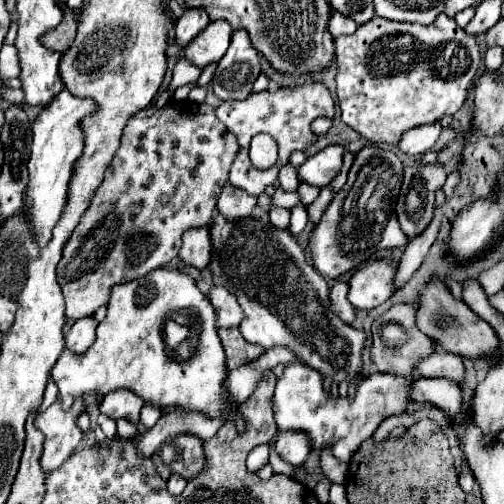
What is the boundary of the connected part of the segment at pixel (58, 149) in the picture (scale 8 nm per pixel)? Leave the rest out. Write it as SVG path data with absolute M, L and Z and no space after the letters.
M63 89L35 119L33 123L33 147L29 159L29 185L23 199L23 205L29 209L29 223L35 233L39 247L51 239L51 231L63 213L67 201L67 183L71 179L71 171L83 151L83 139L79 129L79 117L95 111L95 103L91 99L81 99Z

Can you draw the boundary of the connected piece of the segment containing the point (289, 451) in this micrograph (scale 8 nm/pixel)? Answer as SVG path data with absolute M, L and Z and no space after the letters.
M279 431L275 449L281 459L285 459L293 467L299 467L309 455L309 439L299 431Z

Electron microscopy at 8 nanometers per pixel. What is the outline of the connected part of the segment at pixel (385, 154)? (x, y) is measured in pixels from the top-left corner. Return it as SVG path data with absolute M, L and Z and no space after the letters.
M369 145L355 153L345 187L333 197L329 211L323 213L321 223L311 233L309 249L313 255L313 265L323 277L335 279L351 271L359 263L367 261L369 249L393 249L407 243L407 235L403 235L395 215L395 199L401 183L403 163L393 151L385 151L379 145Z

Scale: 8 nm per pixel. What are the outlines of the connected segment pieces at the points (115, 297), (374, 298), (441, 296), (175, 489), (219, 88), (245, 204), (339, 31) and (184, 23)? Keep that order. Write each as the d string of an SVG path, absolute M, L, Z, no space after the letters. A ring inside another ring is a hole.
M155 269L151 271L151 275L147 275L147 279L135 279L135 283L123 283L123 287L115 287L115 291L111 293L111 301L107 307L107 319L97 327L97 339L91 345L91 349L83 355L71 355L67 349L63 351L63 355L57 359L57 363L51 369L51 377L55 379L57 387L59 387L59 399L63 399L63 407L71 407L75 397L83 397L91 391L95 393L109 393L115 389L129 389L133 393L137 393L145 403L155 403L159 407L183 407L187 413L189 411L201 411L207 413L211 417L223 417L223 419L235 419L239 431L243 431L243 419L235 415L235 407L229 407L229 403L225 401L223 395L223 381L227 377L227 369L225 369L225 353L217 335L217 327L215 327L215 311L211 307L211 303L207 303L207 297L197 289L195 281L189 275L183 275L179 271L167 271L167 269ZM151 283L157 283L157 291L155 297L143 305L145 295L149 293L149 287L153 289ZM175 309L195 309L201 321L201 333L197 339L197 347L195 353L189 359L177 359L171 351L167 351L167 343L165 343L165 321L169 311Z
M375 261L355 271L349 279L349 301L355 309L373 309L393 295L395 267L387 261Z
M433 277L419 295L419 309L417 309L417 327L429 339L433 339L439 347L449 353L457 353L461 357L481 357L493 353L495 345L499 345L499 337L495 335L493 327L475 315L463 299L455 299L447 285Z
M173 473L173 475L169 477L169 481L167 481L167 489L169 489L171 495L177 495L177 497L179 497L181 491L183 491L183 487L185 487L185 483L187 483L187 481L183 481L181 475Z
M235 31L231 45L213 75L213 91L219 99L245 99L259 77L259 53L251 47L247 31Z
M225 183L219 201L217 201L217 209L219 213L227 215L227 219L237 219L243 215L251 215L253 209L257 205L257 197L249 195L247 191L239 189L239 187L231 187L231 183Z
M333 11L331 19L329 19L329 33L331 33L333 37L351 35L351 33L355 33L355 29L357 29L357 23L355 23L353 19L349 19L349 17Z
M185 9L183 17L177 19L175 23L175 41L181 49L185 49L205 27L209 25L209 19L205 11L197 9Z

